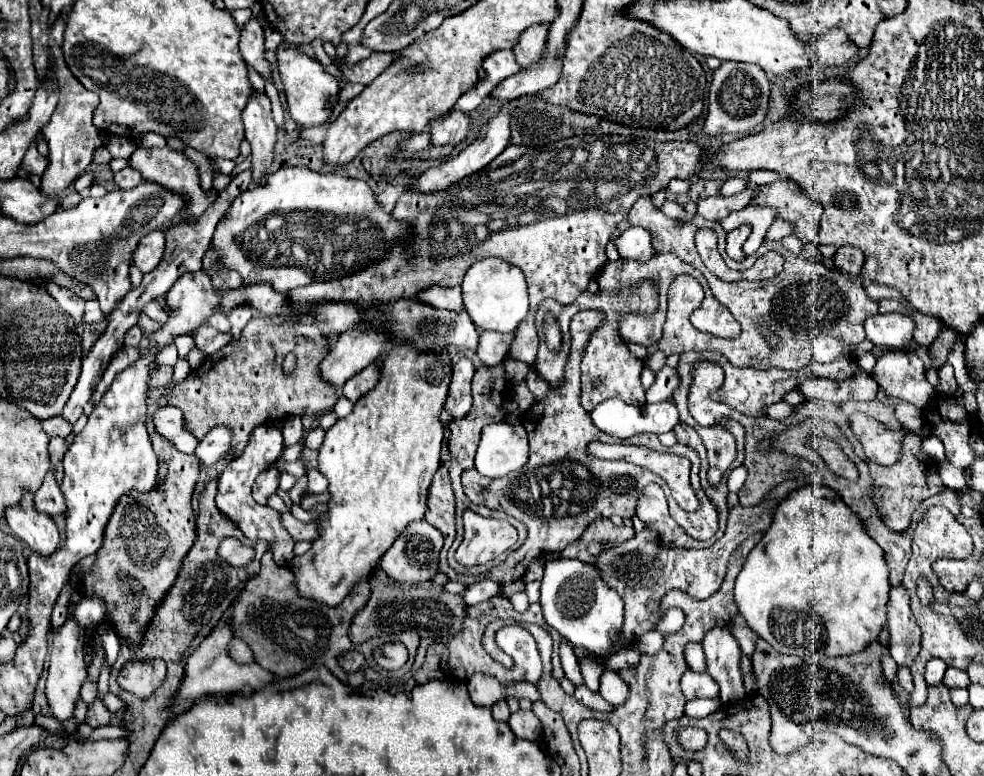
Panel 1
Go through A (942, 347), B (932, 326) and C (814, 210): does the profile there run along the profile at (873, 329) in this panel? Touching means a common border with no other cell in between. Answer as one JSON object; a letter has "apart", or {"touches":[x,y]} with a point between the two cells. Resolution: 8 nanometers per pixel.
{"A":"apart","B":{"touches":[915,325]},"C":"apart"}

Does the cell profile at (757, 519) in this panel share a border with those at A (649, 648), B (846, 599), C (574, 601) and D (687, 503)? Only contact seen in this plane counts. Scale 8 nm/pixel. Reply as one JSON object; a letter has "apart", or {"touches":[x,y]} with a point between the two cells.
{"A":{"touches":[643,635]},"B":{"touches":[772,516]},"C":{"touches":[618,595]},"D":"apart"}

